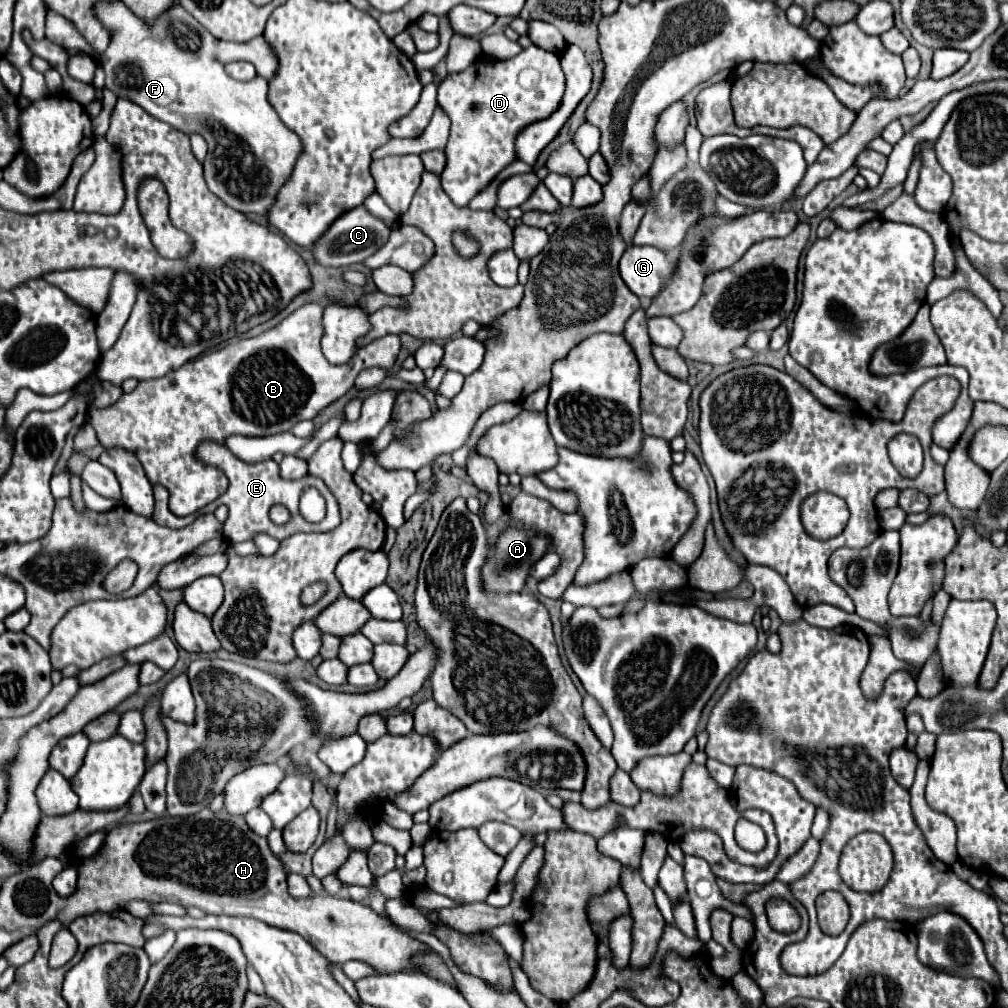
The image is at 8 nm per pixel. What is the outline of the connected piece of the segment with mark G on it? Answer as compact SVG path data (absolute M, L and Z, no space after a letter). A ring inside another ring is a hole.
M628 245L620 259L620 275L628 289L638 297L656 297L672 273L678 259L670 259L656 247Z

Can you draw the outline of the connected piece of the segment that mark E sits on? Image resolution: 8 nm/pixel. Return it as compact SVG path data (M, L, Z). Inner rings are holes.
M200 443L198 455L200 455L200 459L204 459L204 463L218 463L218 467L224 469L224 473L226 473L226 477L228 477L228 481L230 481L228 491L226 491L220 499L208 503L206 507L202 507L202 509L194 513L194 515L178 517L178 515L174 515L169 509L169 492L167 489L156 485L156 487L154 487L155 506L152 519L154 519L158 525L172 527L172 529L186 527L186 525L190 525L198 515L214 513L214 509L216 509L218 505L226 505L229 509L228 519L223 524L223 536L228 543L252 541L252 537L258 535L258 533L266 533L266 535L278 539L278 541L282 541L282 539L286 539L288 535L292 535L292 533L296 533L296 531L326 533L326 531L332 531L332 529L336 529L336 527L340 525L338 503L336 503L334 495L324 487L324 483L320 483L320 479L316 479L316 477L312 477L312 475L306 475L306 477L302 477L302 479L298 479L298 481L284 481L284 479L278 475L278 465L276 465L274 461L264 461L264 463L248 465L248 463L236 459L226 447L220 447L220 445L216 445L216 443ZM306 487L318 489L320 495L326 499L326 517L324 517L324 521L320 521L320 523L308 523L308 521L304 521L304 519L300 517L300 513L298 513L298 501L300 501L300 495L302 495L302 491L304 491ZM274 505L284 505L284 507L292 513L290 523L286 523L286 525L274 525L274 523L268 519L268 511L270 511L270 507L274 507Z

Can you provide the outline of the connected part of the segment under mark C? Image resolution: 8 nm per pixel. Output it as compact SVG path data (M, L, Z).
M364 205L354 207L352 211L346 211L332 227L326 231L326 235L316 243L312 249L318 263L328 267L344 267L352 263L362 263L370 255L374 255L390 237L390 227L376 215L372 215Z

